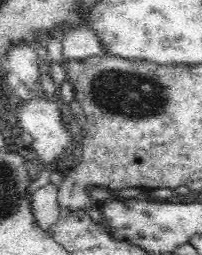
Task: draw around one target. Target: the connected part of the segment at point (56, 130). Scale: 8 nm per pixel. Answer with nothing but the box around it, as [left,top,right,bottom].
[18,95,73,193]

